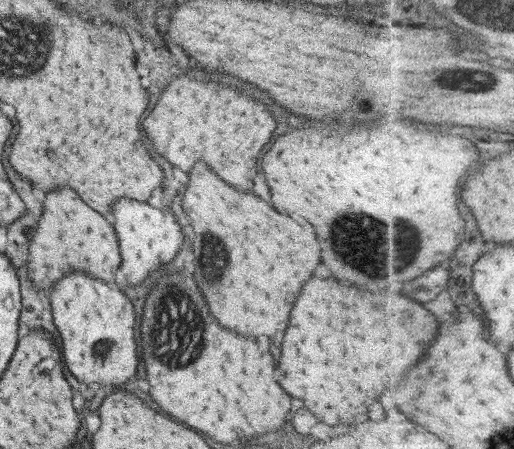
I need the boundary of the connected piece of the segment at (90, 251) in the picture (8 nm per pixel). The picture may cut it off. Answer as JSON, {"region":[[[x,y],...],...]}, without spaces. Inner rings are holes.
{"region":[[[69,187],[55,189],[45,197],[45,211],[37,233],[33,231],[29,244],[28,276],[36,285],[51,287],[72,271],[85,271],[95,279],[113,281],[119,269],[117,237],[103,215],[85,205]]]}

